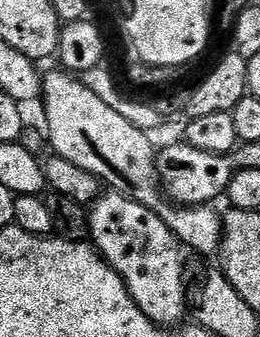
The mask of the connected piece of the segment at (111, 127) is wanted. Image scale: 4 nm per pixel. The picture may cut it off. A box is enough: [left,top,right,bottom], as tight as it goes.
[40,71,223,254]

